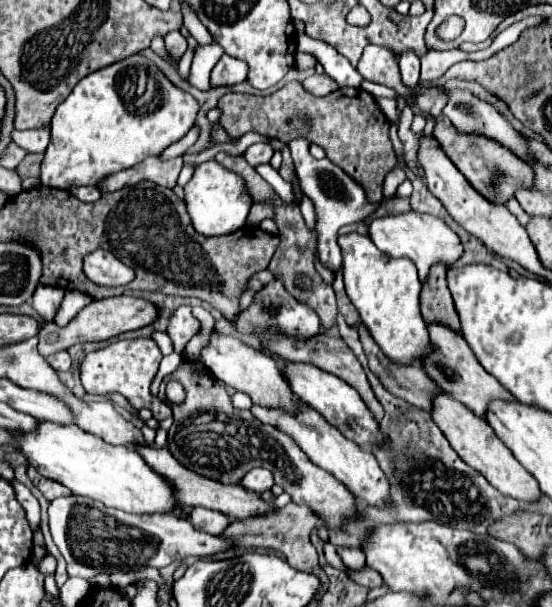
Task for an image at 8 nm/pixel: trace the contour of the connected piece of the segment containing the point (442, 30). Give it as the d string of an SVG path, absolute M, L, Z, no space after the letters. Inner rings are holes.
M449 17L447 21L443 21L443 25L437 29L439 37L445 41L451 41L459 35L459 17Z

